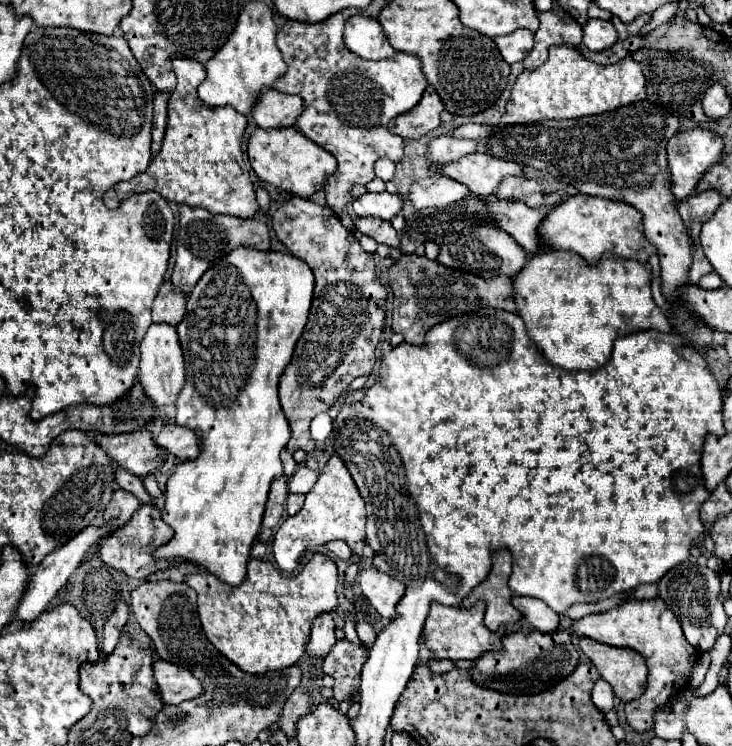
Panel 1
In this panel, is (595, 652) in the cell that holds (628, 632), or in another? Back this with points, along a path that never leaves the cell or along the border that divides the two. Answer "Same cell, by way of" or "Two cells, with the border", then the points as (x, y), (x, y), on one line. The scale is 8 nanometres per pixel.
Two cells, with the border (582, 638), (588, 637), (593, 639), (593, 641), (597, 641), (597, 643), (610, 645), (611, 647), (632, 649), (643, 656), (648, 667)

